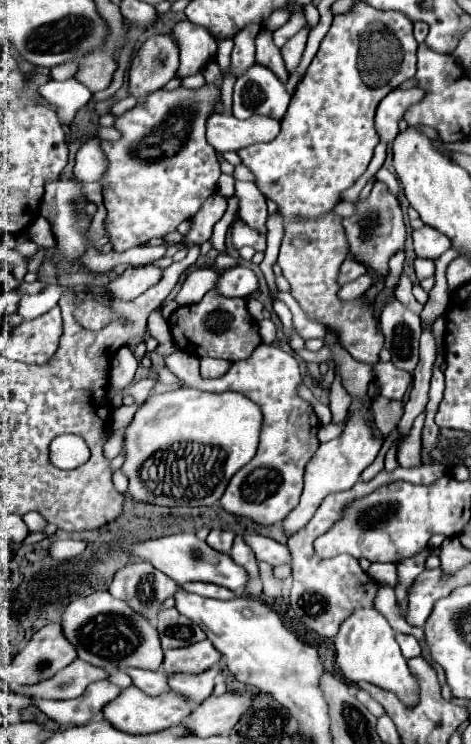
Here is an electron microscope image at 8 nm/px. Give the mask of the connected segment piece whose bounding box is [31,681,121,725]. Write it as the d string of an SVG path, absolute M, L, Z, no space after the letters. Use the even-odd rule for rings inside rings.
M95 681L87 687L81 697L67 699L67 701L49 701L31 697L33 705L41 709L49 719L57 721L59 725L85 725L89 723L99 711L111 703L121 693L119 687L107 681Z

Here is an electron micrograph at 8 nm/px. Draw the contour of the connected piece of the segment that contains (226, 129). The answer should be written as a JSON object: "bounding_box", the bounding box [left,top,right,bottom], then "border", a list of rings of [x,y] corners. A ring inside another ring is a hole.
{"bounding_box":[207,113,279,153],"border":[[[211,113],[207,119],[207,141],[215,147],[217,153],[239,151],[253,143],[273,141],[279,135],[279,119],[267,115],[253,115],[245,121],[235,119],[233,115]]]}

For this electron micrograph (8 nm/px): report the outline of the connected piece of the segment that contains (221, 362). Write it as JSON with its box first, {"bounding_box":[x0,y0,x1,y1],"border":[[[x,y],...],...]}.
{"bounding_box":[201,357,231,379],"border":[[[211,357],[201,359],[201,375],[205,379],[221,377],[225,371],[229,371],[229,367],[231,367],[231,361],[225,361],[225,359],[211,359]]]}

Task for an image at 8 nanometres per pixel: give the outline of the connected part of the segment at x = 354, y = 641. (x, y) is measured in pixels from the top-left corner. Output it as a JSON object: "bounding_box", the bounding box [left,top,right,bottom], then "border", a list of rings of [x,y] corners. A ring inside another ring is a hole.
{"bounding_box":[335,607,419,705],"border":[[[359,607],[339,625],[339,633],[335,637],[335,649],[337,649],[337,665],[347,681],[351,683],[369,681],[381,689],[397,693],[405,705],[417,703],[419,695],[417,679],[411,675],[407,661],[401,655],[401,649],[395,641],[395,631],[375,607]]]}

